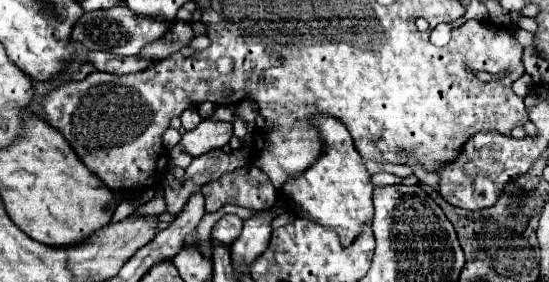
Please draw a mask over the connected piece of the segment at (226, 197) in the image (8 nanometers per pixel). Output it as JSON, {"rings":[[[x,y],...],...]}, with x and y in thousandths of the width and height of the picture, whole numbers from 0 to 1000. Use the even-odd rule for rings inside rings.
{"rings":[[[452,585],[412,613],[368,663],[375,748],[397,748],[404,727],[437,727],[463,748],[485,748],[503,720],[503,663],[488,621],[464,585]]]}

